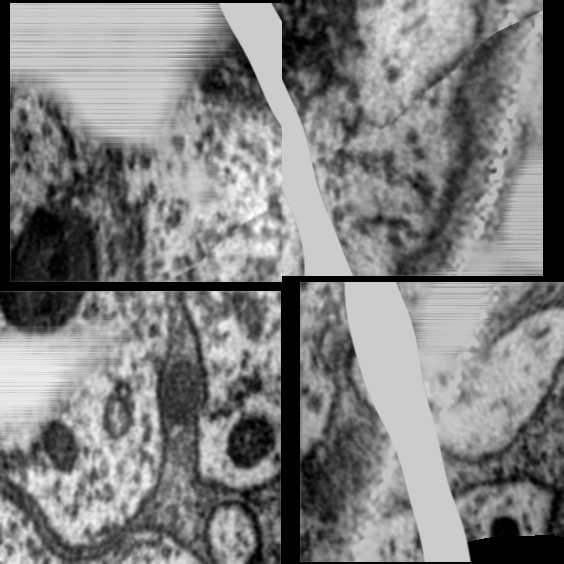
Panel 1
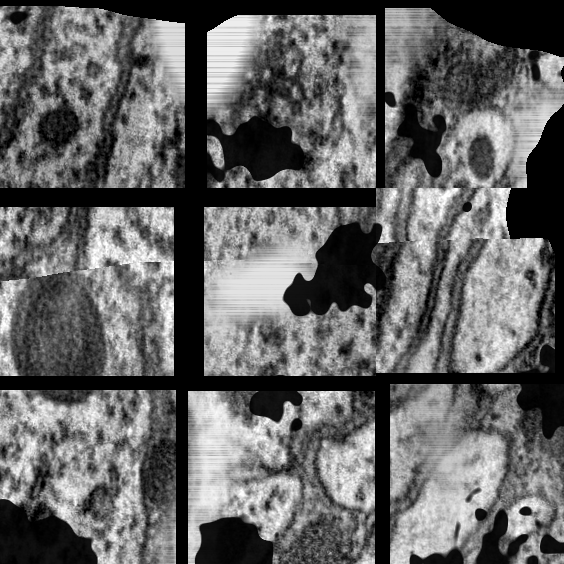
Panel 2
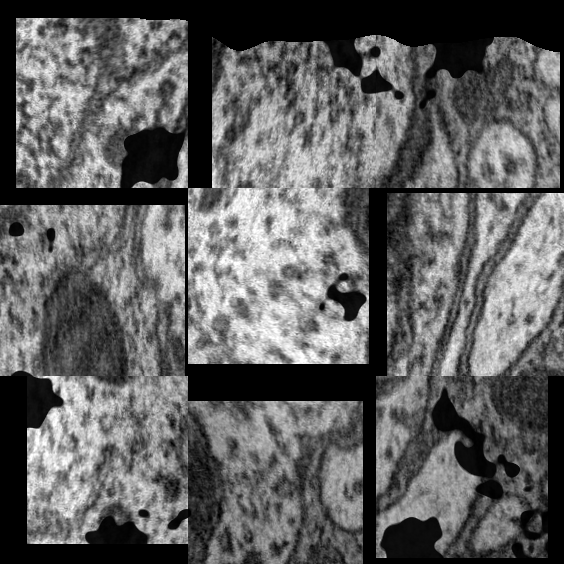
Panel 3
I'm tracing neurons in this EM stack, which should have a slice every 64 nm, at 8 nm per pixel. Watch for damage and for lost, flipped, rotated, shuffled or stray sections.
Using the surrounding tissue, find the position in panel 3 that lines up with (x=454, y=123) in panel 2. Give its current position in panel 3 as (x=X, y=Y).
(x=475, y=130)

